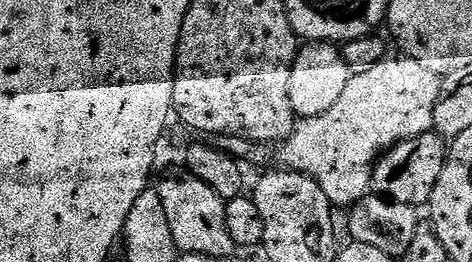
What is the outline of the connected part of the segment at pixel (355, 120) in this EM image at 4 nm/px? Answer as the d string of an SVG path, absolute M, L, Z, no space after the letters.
M386 55L382 61L375 63L375 67L354 72L338 101L329 110L323 111L323 115L298 120L294 124L293 134L280 146L280 164L315 179L335 207L352 207L370 196L373 167L388 149L394 149L401 141L434 132L435 103L441 94L442 78L415 59L396 56Z

